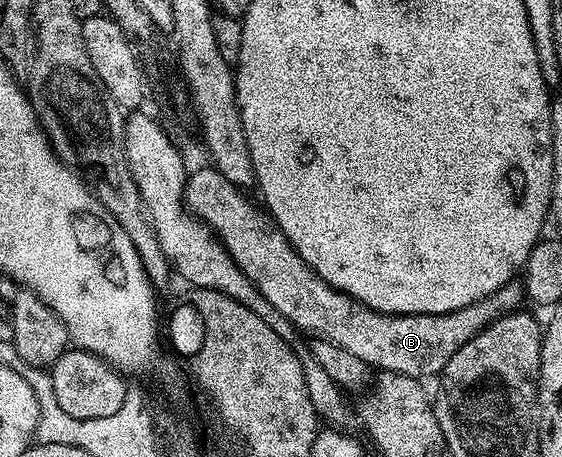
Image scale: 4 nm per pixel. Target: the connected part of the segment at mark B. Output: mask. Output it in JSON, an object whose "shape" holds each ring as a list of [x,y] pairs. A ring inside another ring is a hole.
{"shape":[[[212,167],[197,169],[194,173],[192,170],[185,179],[186,210],[190,214],[200,217],[210,229],[219,234],[221,244],[229,250],[229,254],[233,256],[237,266],[251,278],[254,287],[269,300],[271,307],[275,307],[275,311],[279,311],[291,324],[296,325],[302,334],[314,333],[315,336],[325,340],[322,342],[333,347],[343,348],[344,351],[349,351],[351,355],[357,355],[374,370],[386,373],[402,373],[418,379],[436,378],[451,359],[451,355],[455,355],[455,351],[459,351],[459,347],[463,347],[463,343],[467,343],[476,333],[482,333],[484,329],[488,329],[489,324],[497,317],[502,317],[504,313],[514,312],[520,306],[517,304],[520,303],[521,297],[523,301],[522,286],[517,283],[510,283],[489,297],[476,301],[473,305],[443,315],[377,313],[373,309],[368,309],[362,301],[357,301],[346,293],[332,289],[293,250],[291,243],[281,234],[280,229],[273,224],[272,220],[260,208],[257,210],[241,193],[244,192],[238,186],[231,184],[227,179],[223,179],[221,172]]]}

